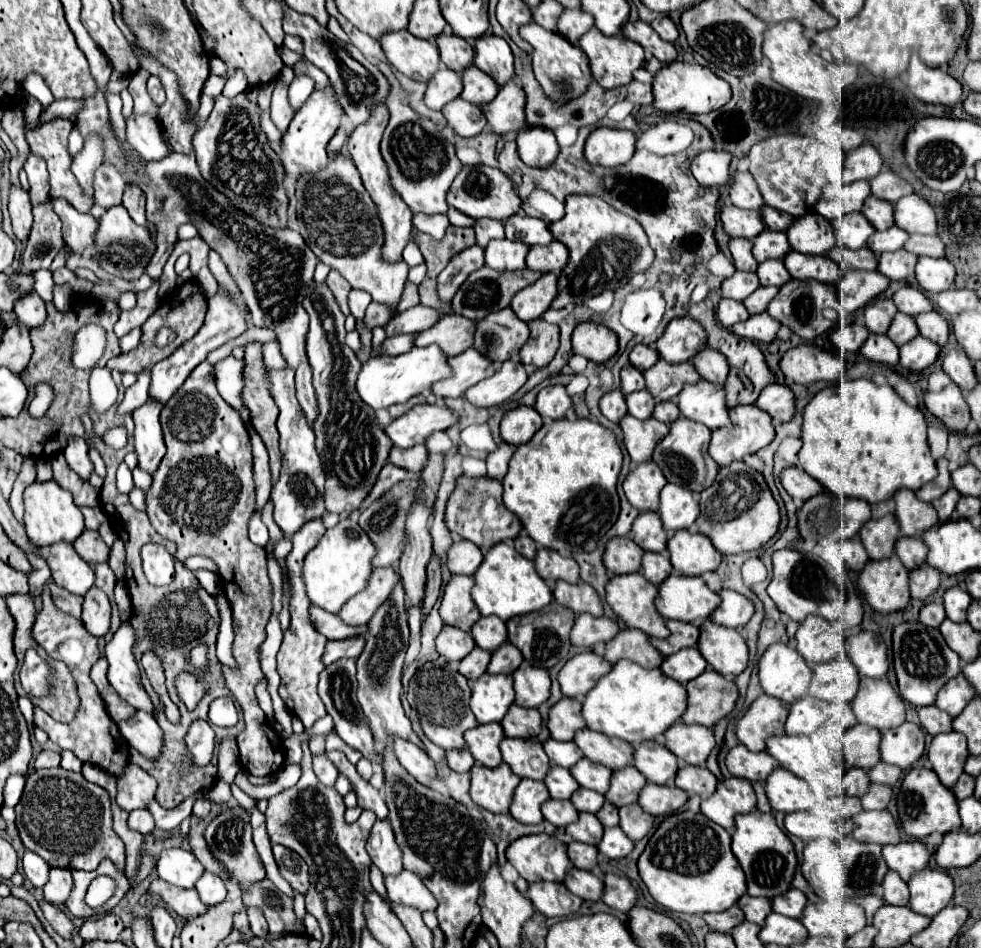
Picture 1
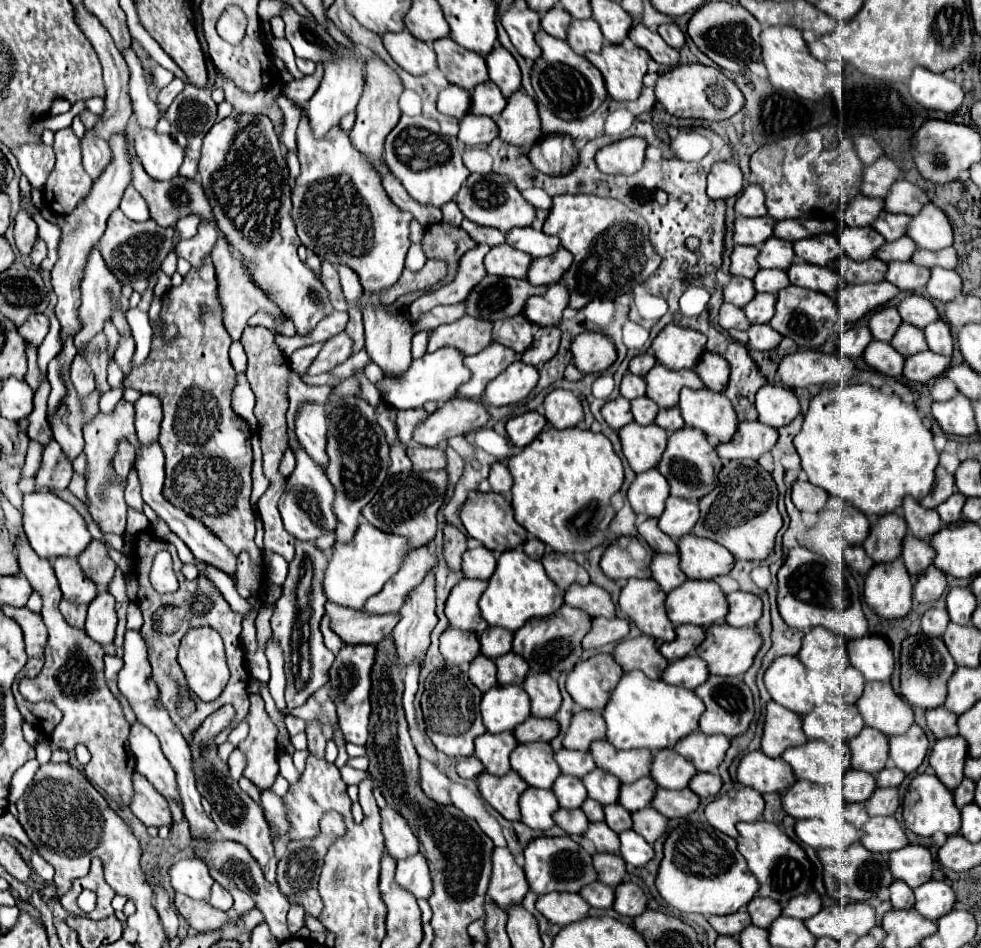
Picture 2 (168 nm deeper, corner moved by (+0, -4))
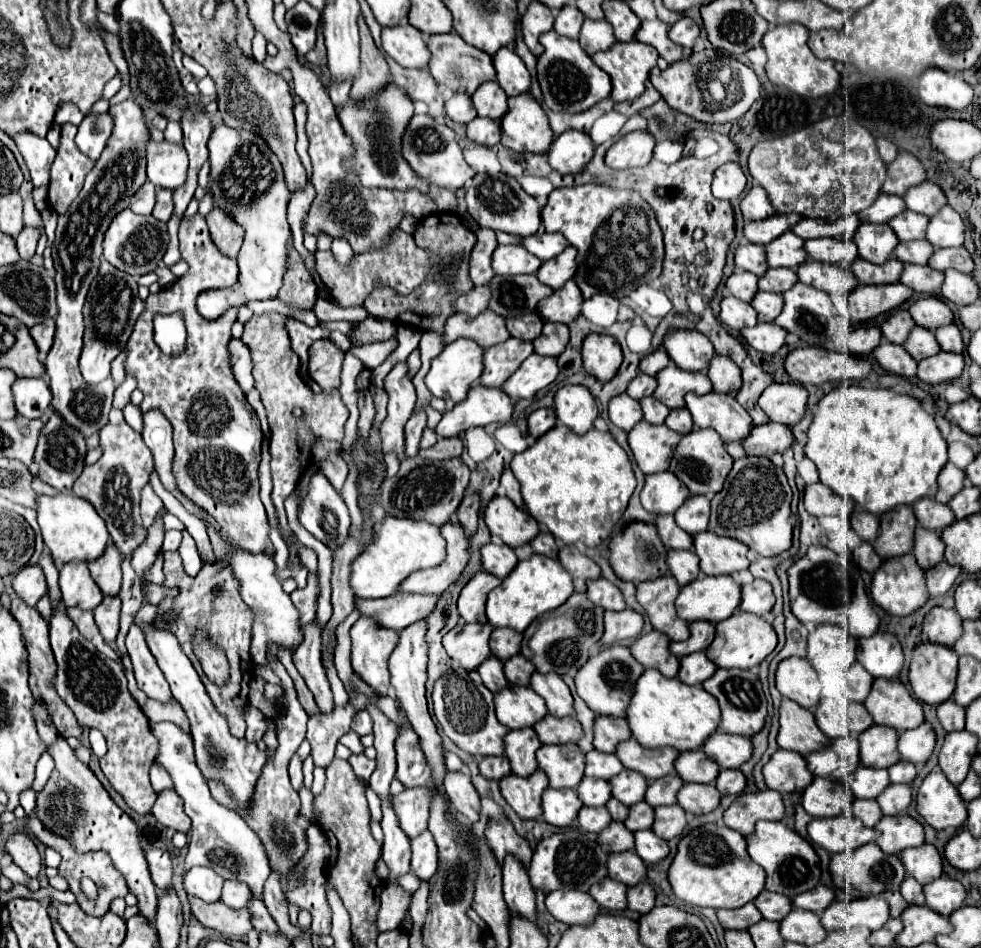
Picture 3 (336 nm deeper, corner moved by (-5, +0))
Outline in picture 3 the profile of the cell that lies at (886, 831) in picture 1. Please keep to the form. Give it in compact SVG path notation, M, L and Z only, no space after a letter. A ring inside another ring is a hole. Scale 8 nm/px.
M883 817L875 827L877 845L891 855L899 855L907 847L917 847L925 843L925 831L913 817Z

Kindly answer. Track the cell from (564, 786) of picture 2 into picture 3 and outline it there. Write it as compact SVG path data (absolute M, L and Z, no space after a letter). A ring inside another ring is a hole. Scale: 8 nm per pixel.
M583 777L577 785L577 795L587 807L601 807L611 799L611 787L605 779Z

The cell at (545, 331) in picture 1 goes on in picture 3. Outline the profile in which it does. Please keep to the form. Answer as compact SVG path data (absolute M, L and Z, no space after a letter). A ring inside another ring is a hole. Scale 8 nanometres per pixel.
M545 323L543 333L533 341L535 353L539 355L549 355L549 357L559 357L561 351L565 351L569 343L569 327L563 323Z

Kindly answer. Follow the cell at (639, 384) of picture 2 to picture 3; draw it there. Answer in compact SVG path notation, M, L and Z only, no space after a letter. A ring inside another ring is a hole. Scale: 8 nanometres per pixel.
M639 373L627 387L627 393L633 397L633 399L643 399L643 397L649 397L653 395L653 391L657 389L657 379L655 377L649 377L645 373Z

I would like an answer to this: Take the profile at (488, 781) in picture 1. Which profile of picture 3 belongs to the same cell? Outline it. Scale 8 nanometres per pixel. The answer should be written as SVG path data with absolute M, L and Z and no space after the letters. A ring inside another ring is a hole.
M537 769L529 777L517 777L515 773L511 773L501 779L499 785L501 795L521 819L541 817L541 795L549 787L549 779L541 769Z

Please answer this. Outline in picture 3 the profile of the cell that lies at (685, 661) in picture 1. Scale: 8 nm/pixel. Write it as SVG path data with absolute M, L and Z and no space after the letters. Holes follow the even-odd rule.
M691 653L681 659L681 669L677 677L687 685L701 685L715 671L717 665L713 665L713 661L709 661L705 653Z

